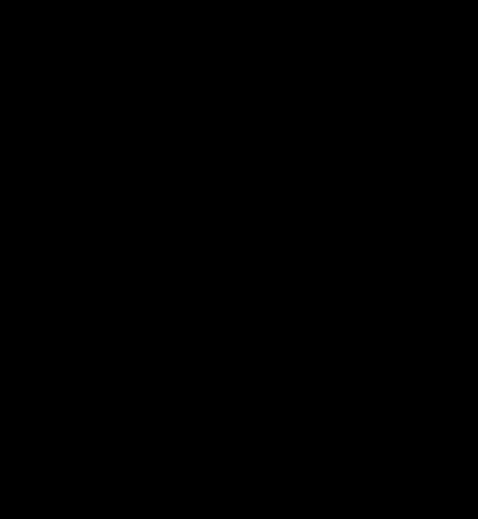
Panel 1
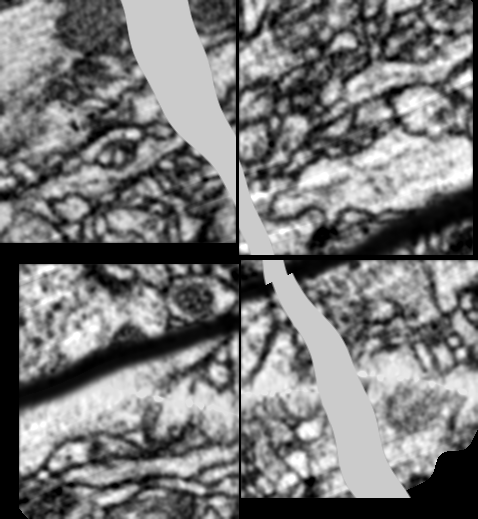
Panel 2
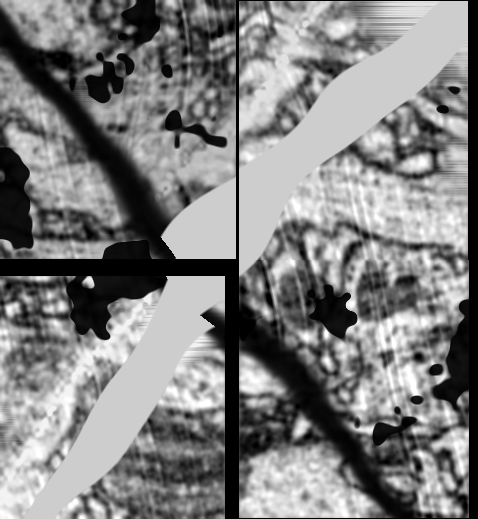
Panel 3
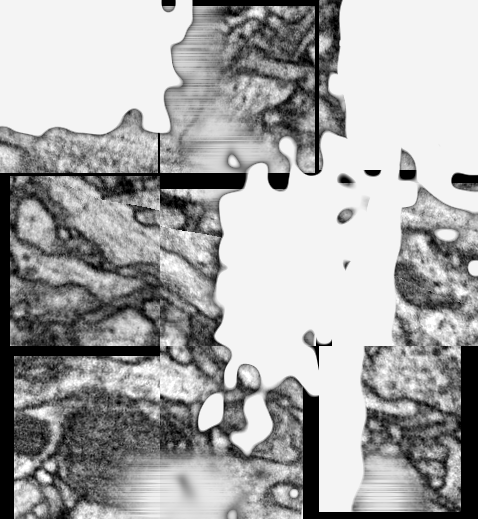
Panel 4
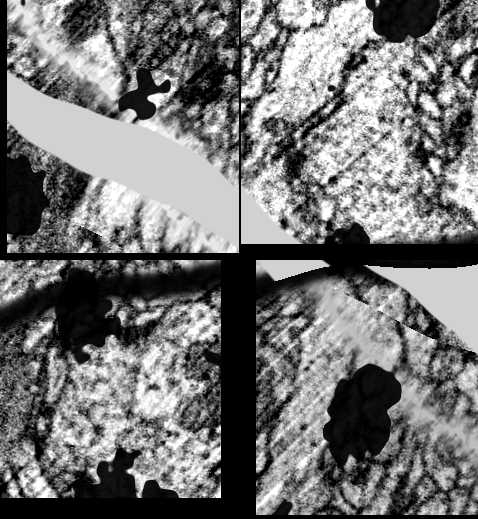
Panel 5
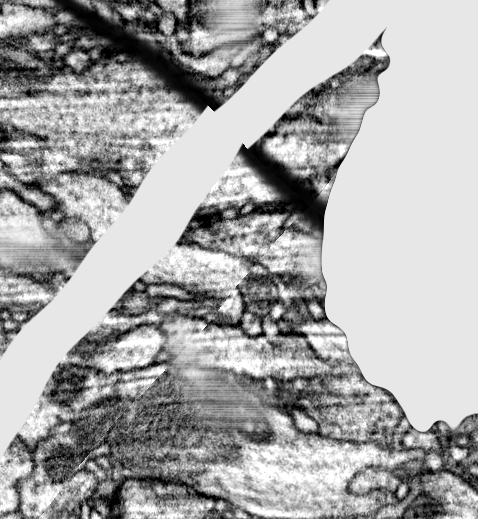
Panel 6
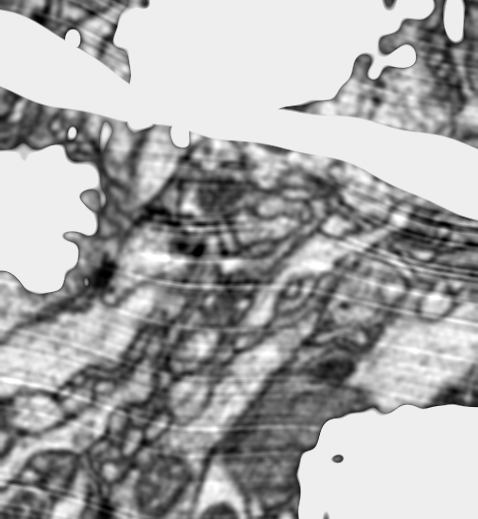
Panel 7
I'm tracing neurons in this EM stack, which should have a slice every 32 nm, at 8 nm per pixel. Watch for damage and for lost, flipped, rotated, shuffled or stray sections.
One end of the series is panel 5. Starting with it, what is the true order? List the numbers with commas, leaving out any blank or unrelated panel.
5, 2, 7, 3, 4, 6

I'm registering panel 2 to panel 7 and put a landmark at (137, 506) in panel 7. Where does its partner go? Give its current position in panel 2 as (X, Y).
(326, 3)

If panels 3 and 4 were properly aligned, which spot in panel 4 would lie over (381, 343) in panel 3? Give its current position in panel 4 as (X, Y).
(428, 332)

